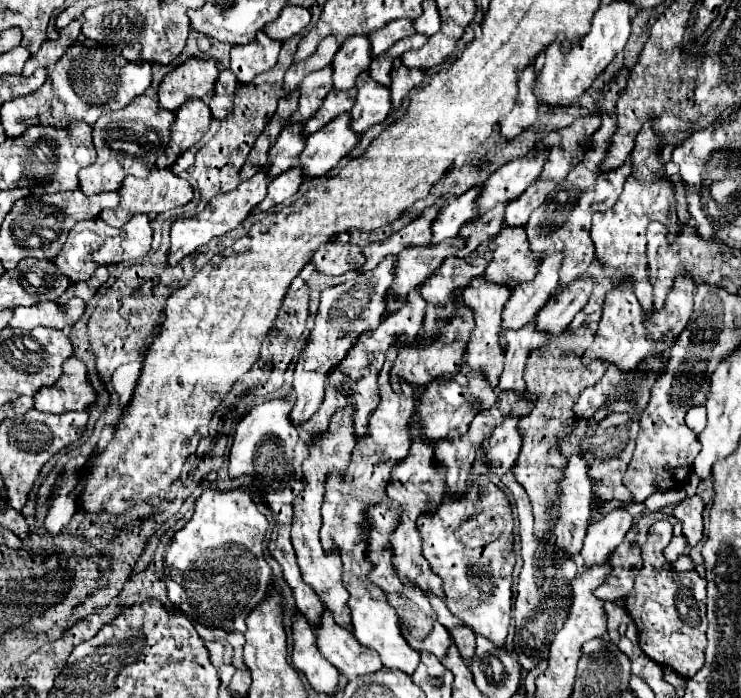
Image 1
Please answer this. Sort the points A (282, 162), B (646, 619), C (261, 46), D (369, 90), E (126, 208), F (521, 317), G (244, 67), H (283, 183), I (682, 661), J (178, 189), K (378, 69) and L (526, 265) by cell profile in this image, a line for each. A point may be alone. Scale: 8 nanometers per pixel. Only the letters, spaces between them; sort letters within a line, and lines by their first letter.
A
B I
C G
D
E J
F
H
K
L

